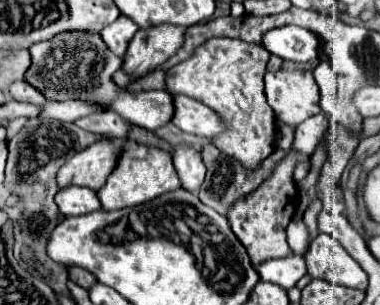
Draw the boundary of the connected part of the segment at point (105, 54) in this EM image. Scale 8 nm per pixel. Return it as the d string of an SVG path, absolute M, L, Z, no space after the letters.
M62 32L48 42L30 46L32 66L26 72L26 80L36 86L48 100L70 100L80 98L96 104L104 104L118 112L126 122L156 130L168 124L174 116L174 96L166 90L148 90L130 94L112 84L112 74L122 66L122 58L112 54L98 34L84 32Z

